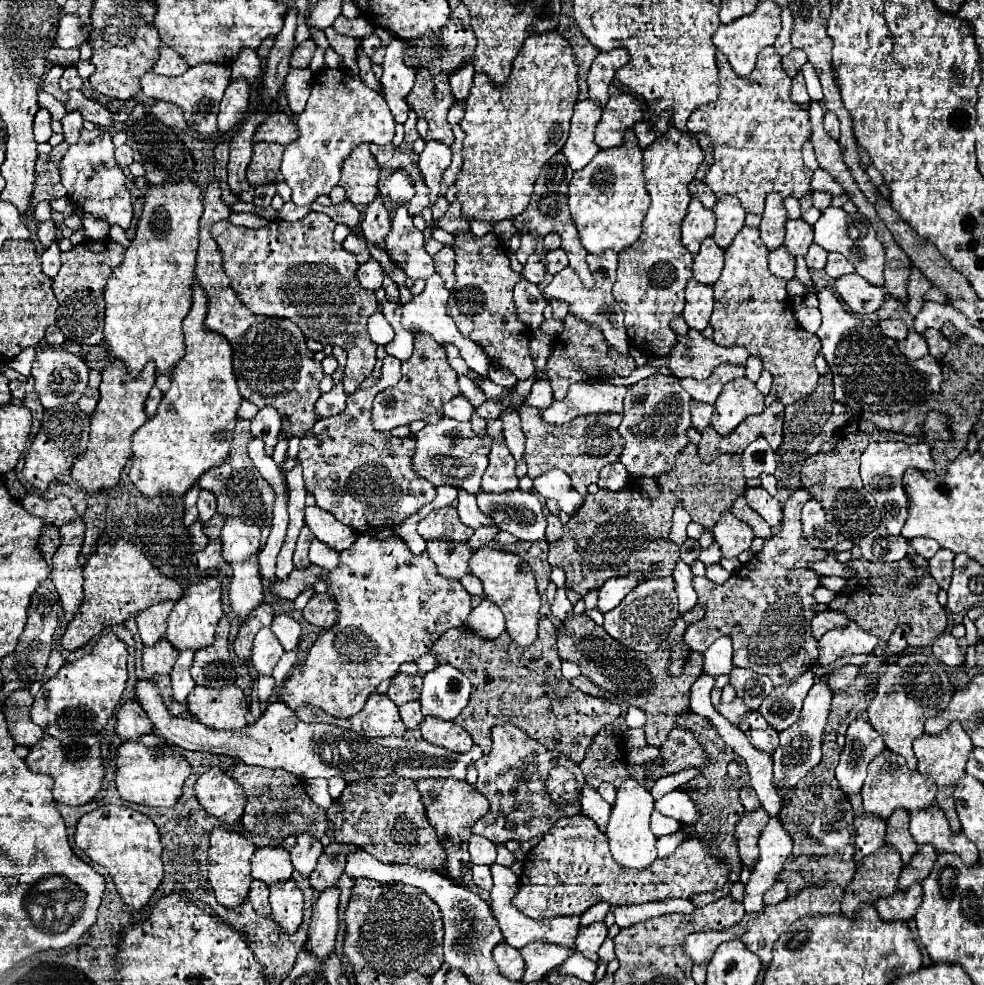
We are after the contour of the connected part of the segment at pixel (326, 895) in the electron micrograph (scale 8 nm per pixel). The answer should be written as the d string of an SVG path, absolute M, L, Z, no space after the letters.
M329 887L329 891L323 891L319 895L317 903L313 905L307 947L321 961L325 961L335 947L335 937L337 937L337 929L339 929L337 905L339 905L339 889L337 887Z

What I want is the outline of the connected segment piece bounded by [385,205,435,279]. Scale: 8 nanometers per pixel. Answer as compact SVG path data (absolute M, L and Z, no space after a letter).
M399 205L391 217L391 231L385 239L385 251L389 259L411 279L427 279L435 273L433 257L423 247L423 233L413 225L405 205Z

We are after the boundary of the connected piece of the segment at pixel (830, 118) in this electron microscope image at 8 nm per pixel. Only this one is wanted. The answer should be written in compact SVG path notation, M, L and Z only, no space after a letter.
M825 111L825 131L833 139L839 139L839 119L831 111Z

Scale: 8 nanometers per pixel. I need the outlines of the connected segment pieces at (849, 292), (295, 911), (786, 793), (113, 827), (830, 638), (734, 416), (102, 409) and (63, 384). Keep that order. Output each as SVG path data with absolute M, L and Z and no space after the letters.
M857 273L839 277L835 281L833 289L841 295L841 299L849 305L849 309L857 315L875 313L881 307L883 299L885 299L885 293L883 293L881 287L875 287L875 285L867 283Z
M295 881L269 885L271 895L271 917L287 931L295 933L303 919L303 893Z
M825 681L813 685L805 697L803 711L797 723L793 723L787 731L779 733L781 743L773 753L773 787L777 787L783 807L789 803L791 791L797 789L797 783L821 761L821 735L825 731L831 699L833 699L833 691L825 685Z
M101 805L79 819L75 843L91 857L91 861L103 865L109 871L125 905L131 905L133 909L147 905L163 877L159 829L147 815L129 807Z
M849 621L843 629L831 629L819 639L819 663L831 665L835 659L843 655L871 653L879 639L867 631L863 631L855 621Z
M749 379L729 381L717 403L711 419L711 427L719 435L729 435L745 417L757 415L765 409L765 395Z
M113 361L105 365L103 381L99 385L101 399L97 403L95 413L91 415L89 447L85 455L81 455L71 467L73 479L89 493L95 493L99 489L109 489L119 483L119 473L131 457L131 435L147 421L143 403L145 403L145 397L149 395L149 389L155 385L155 371L157 369L153 367L153 363L147 363L141 375L137 379L131 379L123 363Z
M49 347L49 349L37 351L31 375L35 379L35 391L39 395L39 401L43 403L45 409L53 409L53 407L61 407L65 403L77 403L79 401L79 397L83 395L83 391L87 387L89 367L81 357L77 357L73 353Z

